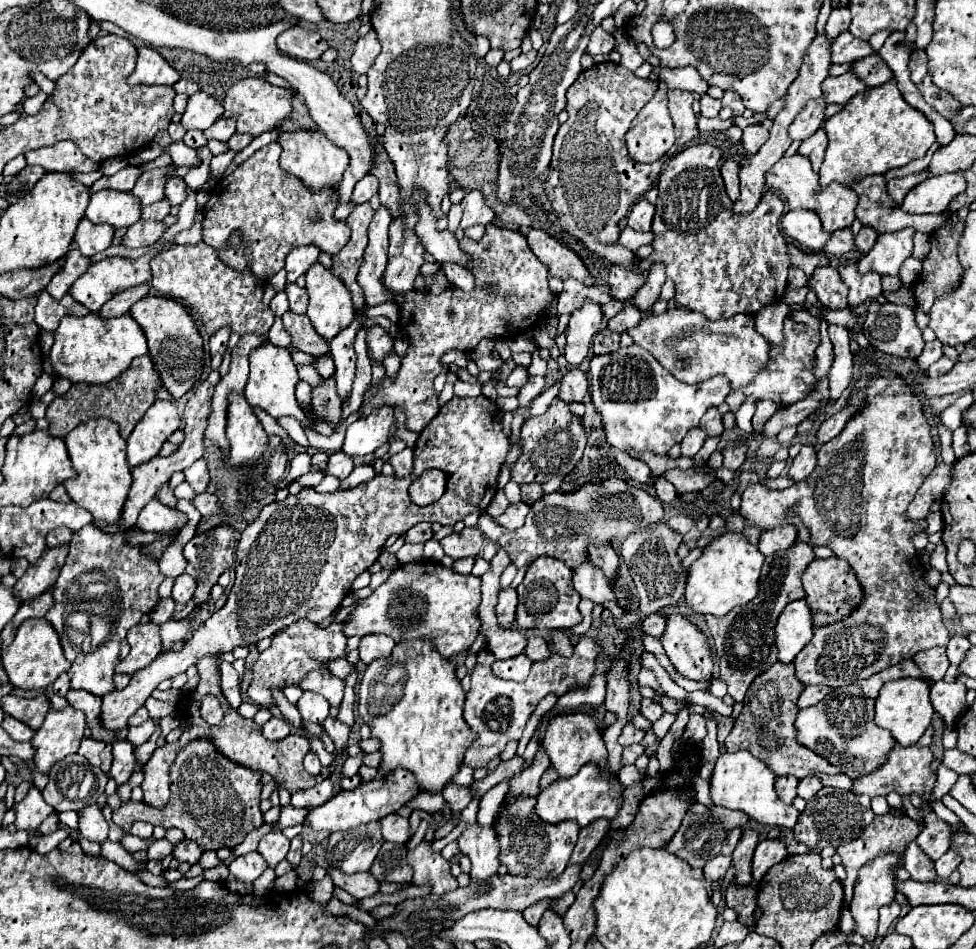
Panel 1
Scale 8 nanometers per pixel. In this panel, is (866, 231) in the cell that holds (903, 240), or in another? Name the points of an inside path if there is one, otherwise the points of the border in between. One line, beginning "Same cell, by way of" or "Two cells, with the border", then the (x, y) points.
Two cells, with the border (861, 255), (868, 254), (871, 251), (871, 248), (873, 248), (875, 242), (877, 242), (877, 238), (880, 236), (880, 233)

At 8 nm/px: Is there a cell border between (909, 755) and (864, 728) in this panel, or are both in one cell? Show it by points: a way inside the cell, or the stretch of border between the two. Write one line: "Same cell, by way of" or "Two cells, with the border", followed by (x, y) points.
Two cells, with the border (852, 779), (870, 774), (874, 769), (881, 767), (881, 764), (886, 762), (887, 756), (893, 749), (896, 741)

